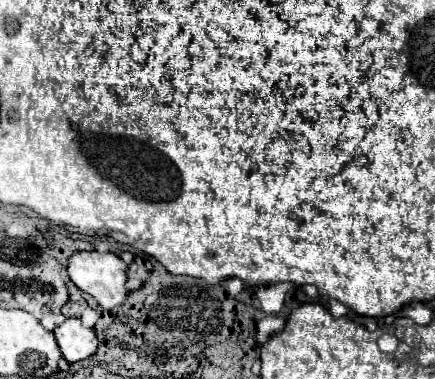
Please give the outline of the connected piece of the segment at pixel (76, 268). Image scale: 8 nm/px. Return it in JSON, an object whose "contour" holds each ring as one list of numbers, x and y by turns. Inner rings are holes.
{"contour":[[76,253,68,261,68,275,78,289,92,295,104,309,114,309,128,299,128,265,116,253]]}

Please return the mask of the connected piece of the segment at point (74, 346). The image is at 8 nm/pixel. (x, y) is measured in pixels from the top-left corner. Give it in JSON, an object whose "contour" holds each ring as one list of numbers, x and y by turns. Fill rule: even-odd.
{"contour":[[78,317,64,319,64,323,54,329,54,337,62,351,62,357,70,363,90,357,98,347,94,329,84,327]]}

